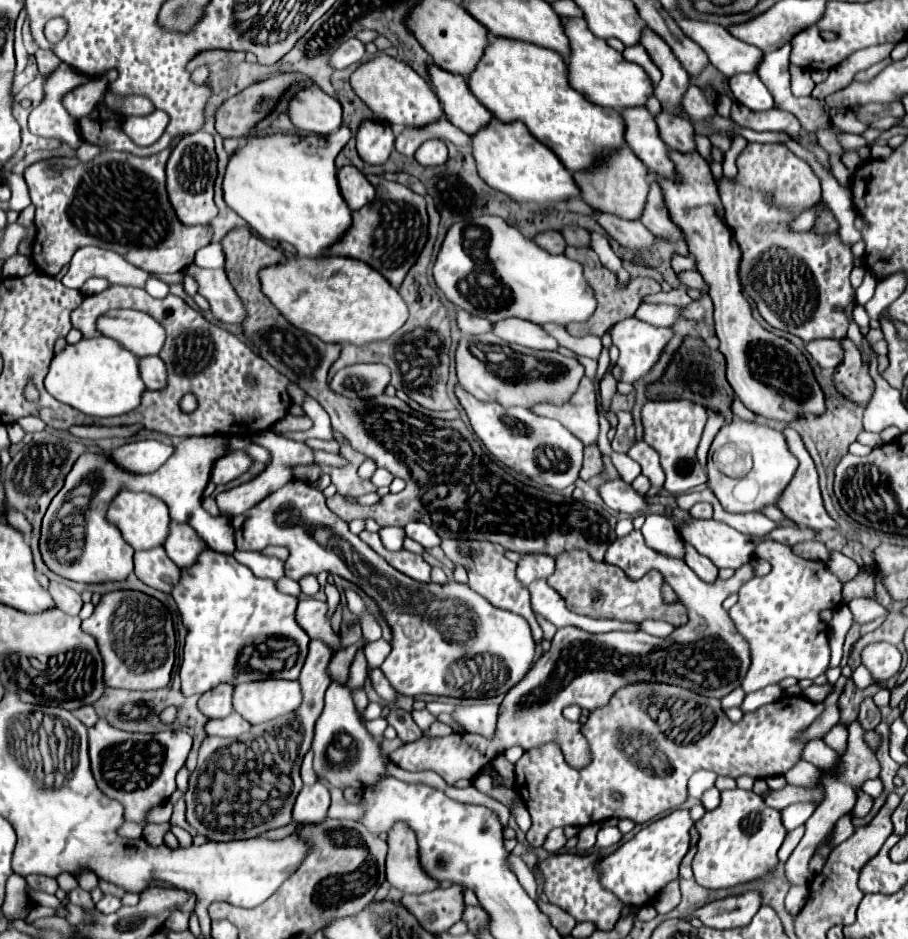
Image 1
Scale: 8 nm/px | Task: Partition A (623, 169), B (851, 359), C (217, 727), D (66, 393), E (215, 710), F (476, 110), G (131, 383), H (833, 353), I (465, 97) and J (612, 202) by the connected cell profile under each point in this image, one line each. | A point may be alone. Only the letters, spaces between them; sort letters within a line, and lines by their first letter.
A J
B
C
D G
E
F I
H

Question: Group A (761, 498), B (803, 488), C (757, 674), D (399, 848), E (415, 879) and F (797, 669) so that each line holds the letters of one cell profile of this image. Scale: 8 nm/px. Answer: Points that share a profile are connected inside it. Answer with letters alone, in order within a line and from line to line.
A
B
C F
D E

